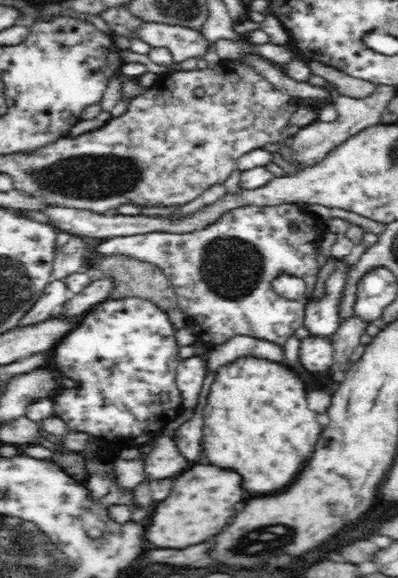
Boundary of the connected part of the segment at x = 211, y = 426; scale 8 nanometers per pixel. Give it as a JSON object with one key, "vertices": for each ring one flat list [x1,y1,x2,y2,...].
{"vertices":[[237,359,237,363,221,367,203,409,203,451,209,463,235,469,241,475,241,491,249,499,285,491,295,481,293,475,299,475,311,459,321,435,317,413,307,407,305,383,295,369,283,365]]}

